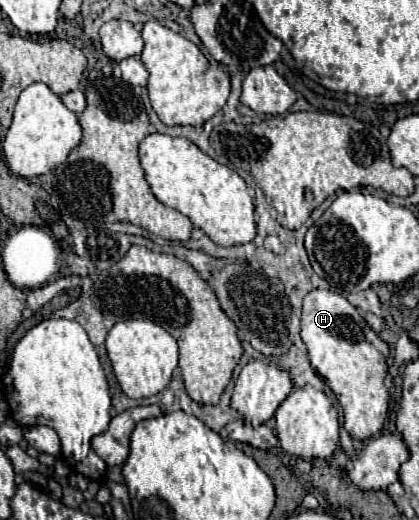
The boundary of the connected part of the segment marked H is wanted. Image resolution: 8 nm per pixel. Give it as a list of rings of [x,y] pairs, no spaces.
[[[317,288],[303,298],[301,324],[311,366],[335,392],[343,408],[343,426],[349,436],[355,440],[367,440],[379,434],[389,410],[389,390],[383,382],[387,374],[389,344],[371,330],[347,298],[329,290]]]

